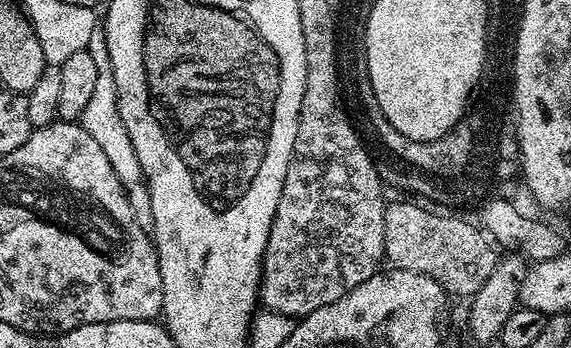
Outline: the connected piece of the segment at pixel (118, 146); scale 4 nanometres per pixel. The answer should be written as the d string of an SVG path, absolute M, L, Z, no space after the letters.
M96 29L91 33L91 39L87 48L91 57L95 57L95 69L99 69L99 77L95 81L95 90L80 117L80 124L87 133L91 133L93 140L103 149L107 161L111 161L111 169L115 169L115 177L123 185L127 193L127 201L131 201L131 213L135 213L135 221L139 221L139 229L152 232L155 225L155 217L151 213L151 193L143 173L143 165L139 165L139 157L135 157L135 145L131 145L131 137L127 133L127 125L123 125L123 117L119 117L119 105L115 93L115 77L111 73L111 61L107 53L104 30Z

